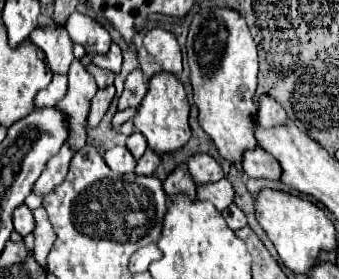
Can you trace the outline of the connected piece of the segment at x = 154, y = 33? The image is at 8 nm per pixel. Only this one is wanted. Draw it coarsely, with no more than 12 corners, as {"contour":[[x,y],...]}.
{"contour":[[149,30],[137,54],[147,80],[161,70],[181,74],[173,32]]}

